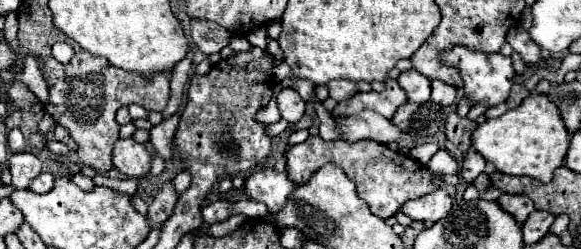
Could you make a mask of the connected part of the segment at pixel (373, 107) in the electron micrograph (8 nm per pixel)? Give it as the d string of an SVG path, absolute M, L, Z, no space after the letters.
M386 79L386 87L384 91L376 93L376 91L368 91L368 93L356 93L354 97L350 97L348 101L342 101L334 107L332 115L334 117L348 117L348 115L354 115L354 113L360 113L364 109L370 109L370 111L376 111L380 113L382 117L386 119L392 119L392 115L396 113L396 109L400 105L404 105L408 99L406 99L406 93L404 89L398 85L398 81L394 79Z

